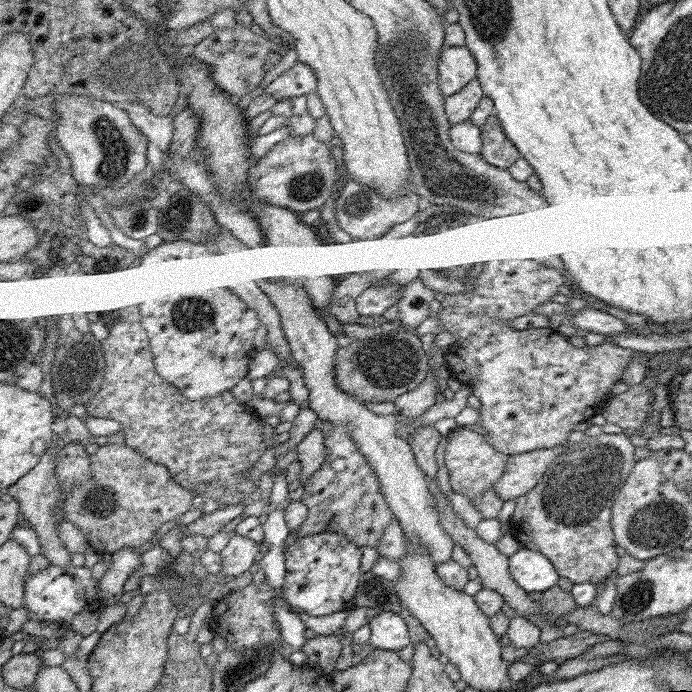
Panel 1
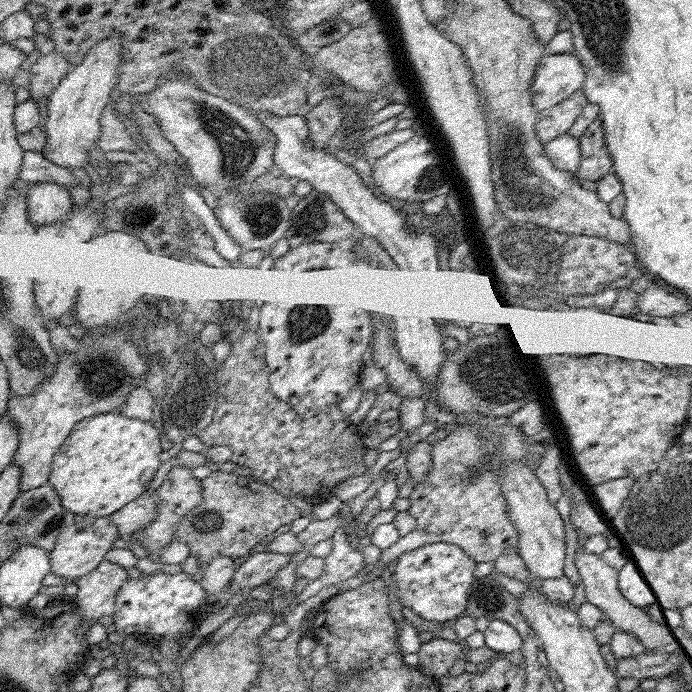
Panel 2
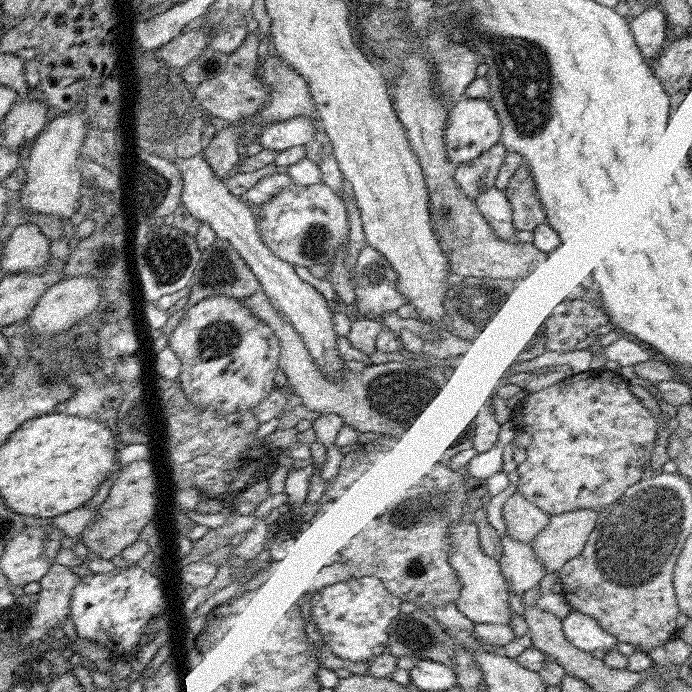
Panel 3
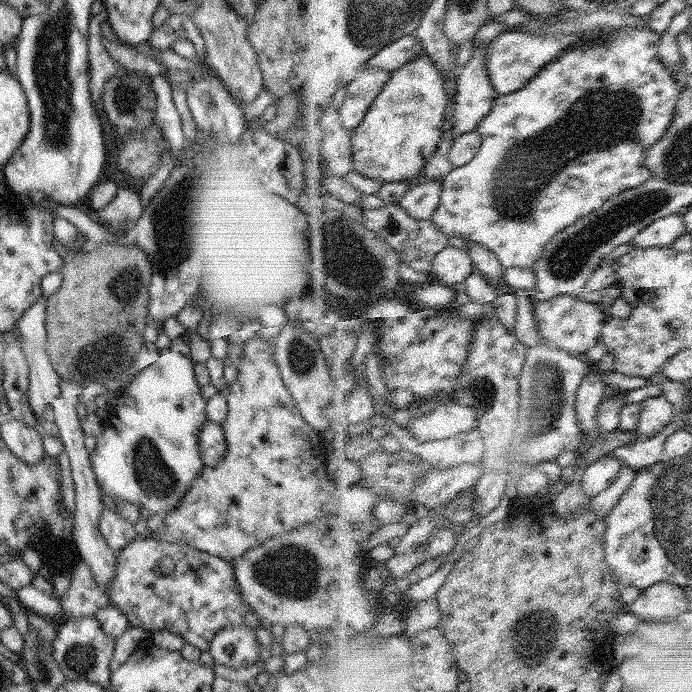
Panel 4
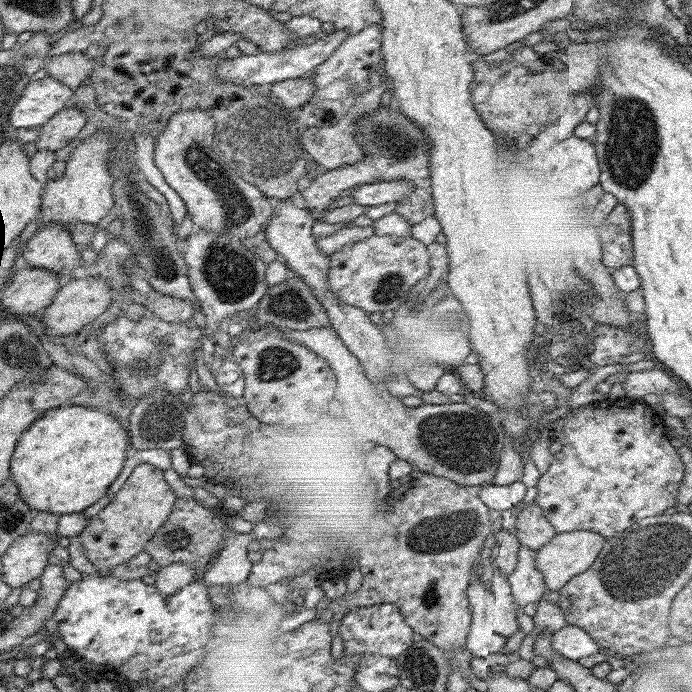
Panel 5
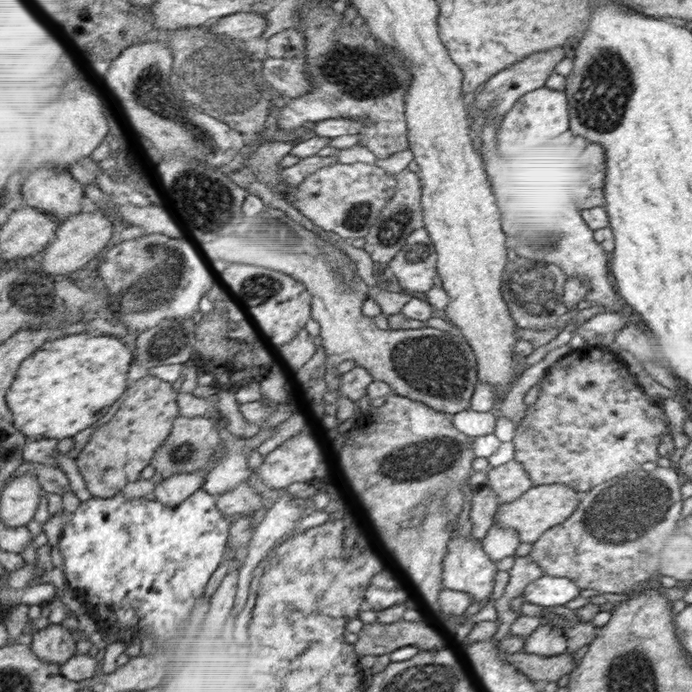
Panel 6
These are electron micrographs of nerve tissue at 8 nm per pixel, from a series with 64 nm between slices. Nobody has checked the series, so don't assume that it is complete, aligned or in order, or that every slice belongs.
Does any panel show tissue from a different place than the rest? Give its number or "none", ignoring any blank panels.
4

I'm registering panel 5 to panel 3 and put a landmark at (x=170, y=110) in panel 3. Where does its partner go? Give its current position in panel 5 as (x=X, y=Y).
(x=275, y=146)

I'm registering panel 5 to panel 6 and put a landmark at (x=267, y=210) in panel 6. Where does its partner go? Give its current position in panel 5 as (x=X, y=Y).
(x=288, y=283)

